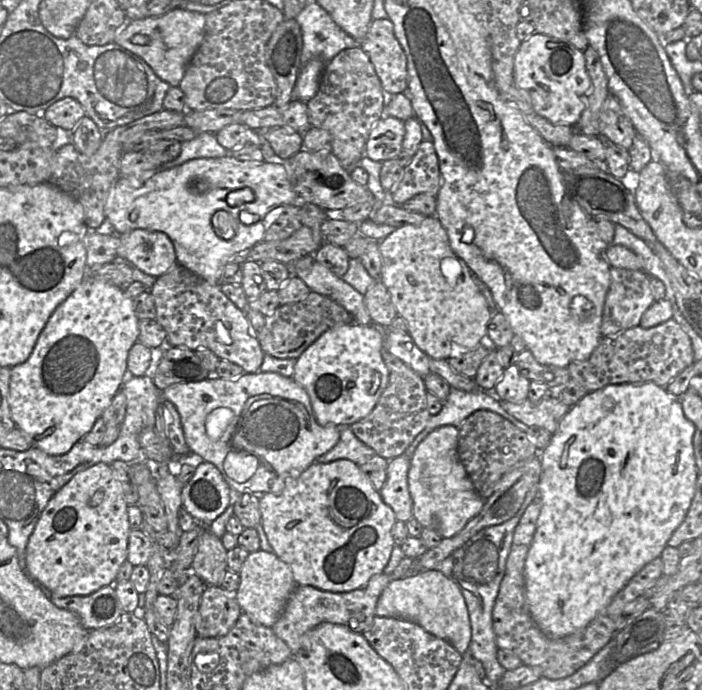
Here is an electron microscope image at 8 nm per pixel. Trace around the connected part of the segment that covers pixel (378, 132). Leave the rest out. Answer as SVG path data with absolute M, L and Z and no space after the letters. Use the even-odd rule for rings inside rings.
M392 116L381 117L370 131L365 155L381 163L395 159L403 150L404 135L404 121Z

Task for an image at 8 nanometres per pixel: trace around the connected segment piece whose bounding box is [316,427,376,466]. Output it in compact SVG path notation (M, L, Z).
M343 427L340 430L338 443L327 453L319 456L316 462L328 463L337 459L348 459L360 466L375 454L376 452L363 443L350 427Z

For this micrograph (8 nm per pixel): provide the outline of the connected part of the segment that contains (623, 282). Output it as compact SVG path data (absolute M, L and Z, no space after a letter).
M610 267L610 286L602 314L602 338L638 326L642 315L654 302L650 276L644 271Z

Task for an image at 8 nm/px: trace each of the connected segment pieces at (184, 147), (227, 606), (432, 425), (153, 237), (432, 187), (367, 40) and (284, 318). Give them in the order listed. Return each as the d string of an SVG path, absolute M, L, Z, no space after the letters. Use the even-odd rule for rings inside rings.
M198 133L194 139L182 142L179 156L162 165L160 169L170 169L197 158L221 158L229 153L219 144L215 134Z
M207 585L197 613L197 637L211 638L226 635L241 614L242 610L235 591Z
M450 387L450 393L442 403L441 411L434 416L430 416L424 430L415 437L403 455L411 458L418 445L432 431L442 426L459 428L472 413L479 410L488 410L502 416L524 433L530 428L506 412L501 405L501 401L492 392L482 389L464 392Z
M135 229L120 237L117 257L150 276L158 278L177 264L174 244L163 232Z
M422 141L410 163L404 168L403 179L389 194L389 201L402 205L421 193L437 197L440 187L441 172L434 143Z
M389 18L373 20L366 37L358 43L368 55L386 95L405 93L408 88L406 55Z
M311 291L304 300L292 304L278 306L275 312L265 318L265 326L258 335L258 340L265 354L276 358L297 359L325 331L353 322L351 314L341 305L327 296Z

